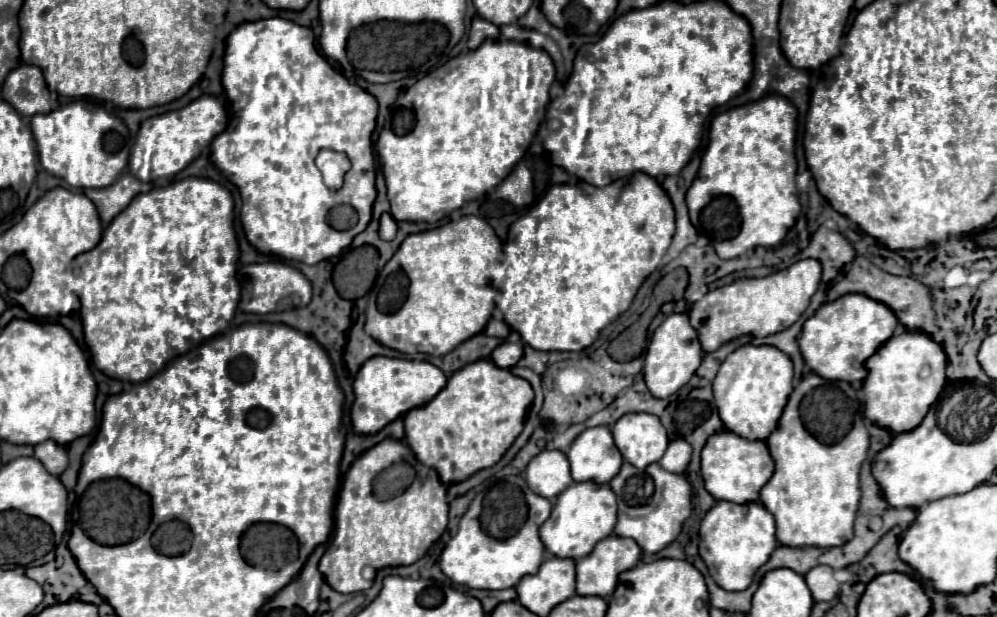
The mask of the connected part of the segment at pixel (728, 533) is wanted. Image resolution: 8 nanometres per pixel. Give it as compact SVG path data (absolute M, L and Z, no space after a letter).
M719 500L705 514L699 528L699 554L713 580L725 590L745 590L751 584L755 570L767 562L775 548L775 518L761 502L735 504Z

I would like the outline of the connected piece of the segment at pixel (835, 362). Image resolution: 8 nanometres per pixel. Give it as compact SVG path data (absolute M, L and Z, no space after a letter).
M845 294L845 298L837 298L821 306L821 310L803 324L799 348L805 364L815 374L821 374L821 378L847 382L863 380L867 376L867 358L895 334L897 326L897 316L889 306L881 306L881 302L865 298L865 294Z

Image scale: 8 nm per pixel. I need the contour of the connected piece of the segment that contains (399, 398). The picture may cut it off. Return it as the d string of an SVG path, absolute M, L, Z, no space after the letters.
M389 356L369 358L369 362L361 366L353 382L355 402L351 406L351 422L355 432L357 434L379 432L385 424L407 414L411 408L417 408L429 402L429 398L433 398L445 386L445 382L447 382L447 376L429 362L389 358Z

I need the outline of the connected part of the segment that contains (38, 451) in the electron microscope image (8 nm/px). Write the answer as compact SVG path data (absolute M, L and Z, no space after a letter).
M41 442L35 446L35 458L53 474L59 476L67 466L69 466L69 458L67 458L67 448L59 446L57 442Z

